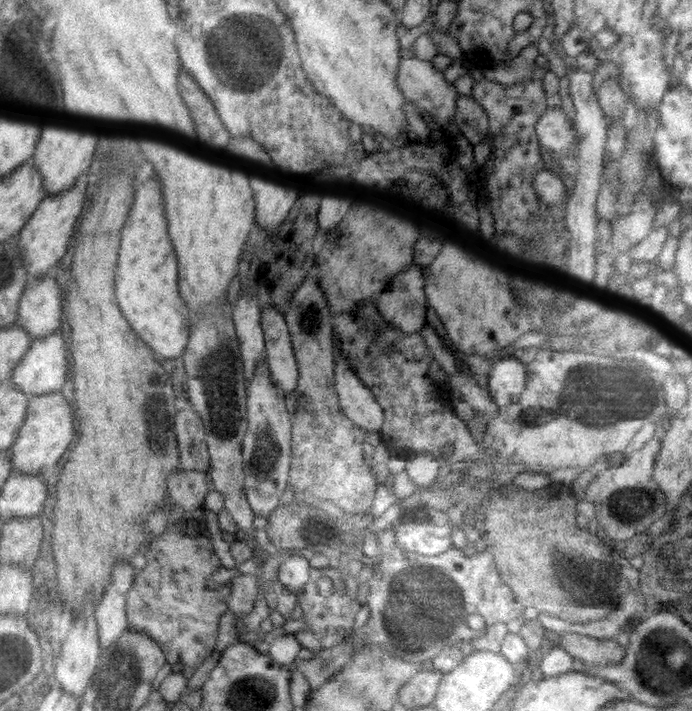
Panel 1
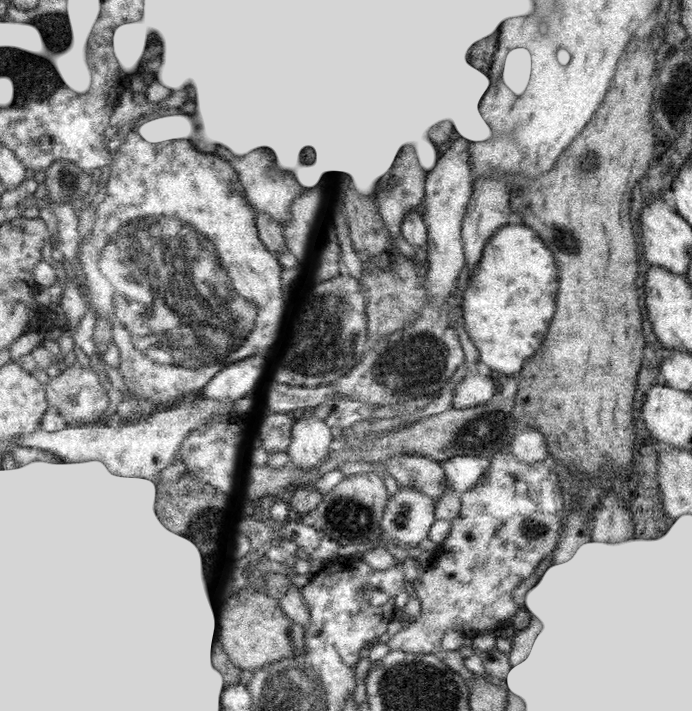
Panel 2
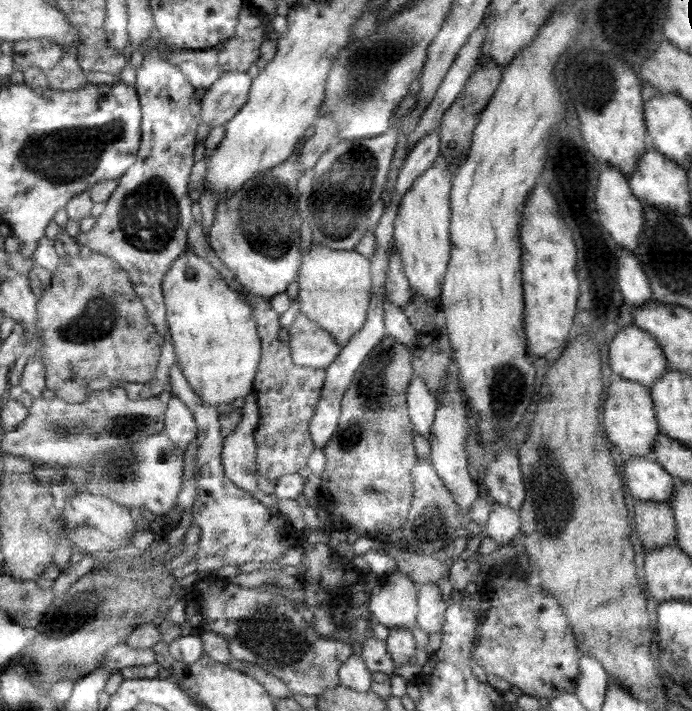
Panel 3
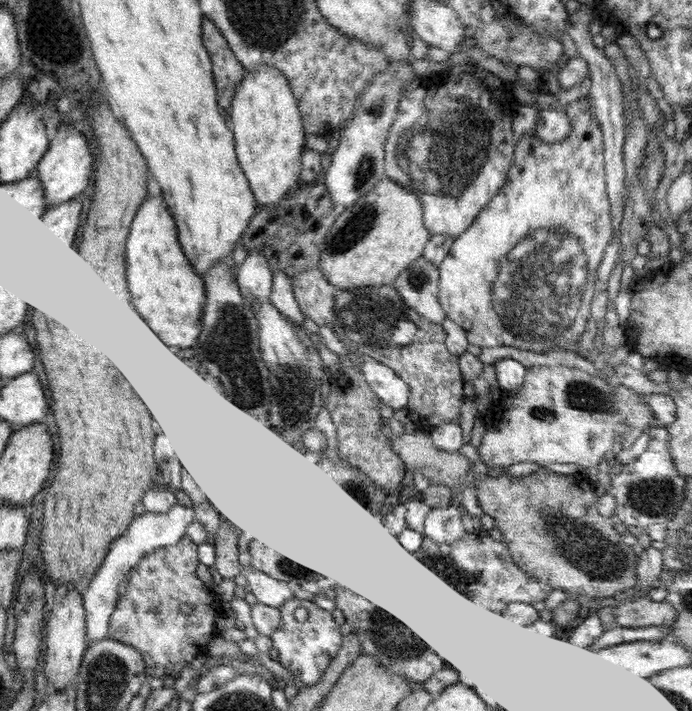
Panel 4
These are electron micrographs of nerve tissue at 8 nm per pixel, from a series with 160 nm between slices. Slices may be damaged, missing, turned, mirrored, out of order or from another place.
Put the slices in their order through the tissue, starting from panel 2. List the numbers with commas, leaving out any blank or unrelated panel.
2, 4, 1, 3

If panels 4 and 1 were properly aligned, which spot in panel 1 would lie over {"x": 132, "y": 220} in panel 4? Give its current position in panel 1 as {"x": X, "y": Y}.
{"x": 119, "y": 224}

